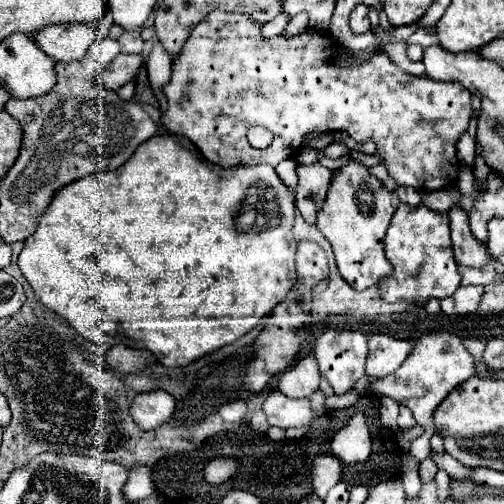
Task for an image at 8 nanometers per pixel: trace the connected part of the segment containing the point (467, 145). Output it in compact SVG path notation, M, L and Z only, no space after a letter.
M464 131L464 133L458 137L456 149L458 149L458 159L460 159L462 163L466 163L466 165L472 167L474 155L476 155L476 141L468 135L468 131Z

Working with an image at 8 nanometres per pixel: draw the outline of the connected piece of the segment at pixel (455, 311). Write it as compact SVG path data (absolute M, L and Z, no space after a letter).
M472 285L472 287L460 287L454 295L442 299L442 311L446 315L470 315L476 311L480 299L482 299L484 287Z

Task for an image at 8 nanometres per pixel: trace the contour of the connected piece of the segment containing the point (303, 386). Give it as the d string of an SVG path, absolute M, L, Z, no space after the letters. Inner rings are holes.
M308 353L302 359L296 361L290 369L286 369L278 379L278 391L282 391L286 397L302 399L310 397L320 385L320 373L316 359Z

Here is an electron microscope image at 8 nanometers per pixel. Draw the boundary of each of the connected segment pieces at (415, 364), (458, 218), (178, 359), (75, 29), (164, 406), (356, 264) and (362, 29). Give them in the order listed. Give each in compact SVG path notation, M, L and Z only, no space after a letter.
M432 333L432 335L420 337L414 343L414 349L406 357L406 361L398 367L398 371L380 379L380 381L374 381L370 385L370 391L376 395L392 397L398 405L408 407L417 424L426 427L424 435L412 442L410 447L411 455L414 455L420 462L428 457L431 451L430 439L434 430L432 413L434 413L436 405L440 405L440 401L458 383L470 379L474 373L476 373L474 357L464 349L460 337L456 337L452 333Z
M454 205L448 211L450 217L450 235L452 235L452 249L454 257L460 265L470 267L484 267L492 257L488 257L488 251L480 241L472 235L468 227L468 215L460 205Z
M160 133L144 141L132 157L114 171L98 171L94 175L86 175L68 183L66 187L58 189L46 207L42 219L38 221L36 231L24 241L24 249L20 251L18 265L32 285L36 297L52 311L62 315L70 325L92 343L108 343L108 345L126 345L126 347L140 347L152 351L152 355L164 367L184 367L198 357L220 349L224 345L234 343L252 328L256 327L260 318L268 315L278 303L286 299L292 285L296 283L296 241L292 237L294 225L294 193L282 183L276 169L272 165L236 165L236 167L220 167L212 165L204 159L204 155L186 145L190 143L188 137L176 133Z
M78 23L48 25L38 29L32 37L48 57L64 63L84 57L84 53L88 51L88 45L96 41L96 33L88 25L78 25Z
M166 391L140 393L130 403L130 415L142 431L150 431L166 423L176 409L176 399Z
M352 157L334 173L330 181L330 189L326 193L324 207L318 211L316 225L334 249L340 275L356 291L376 285L380 277L386 277L390 273L390 265L384 257L382 239L398 205L398 195L386 191L384 183L378 177L370 175L366 165L354 161Z
M356 5L356 9L350 13L350 27L354 33L366 33L370 29L368 13L370 13L368 5Z

